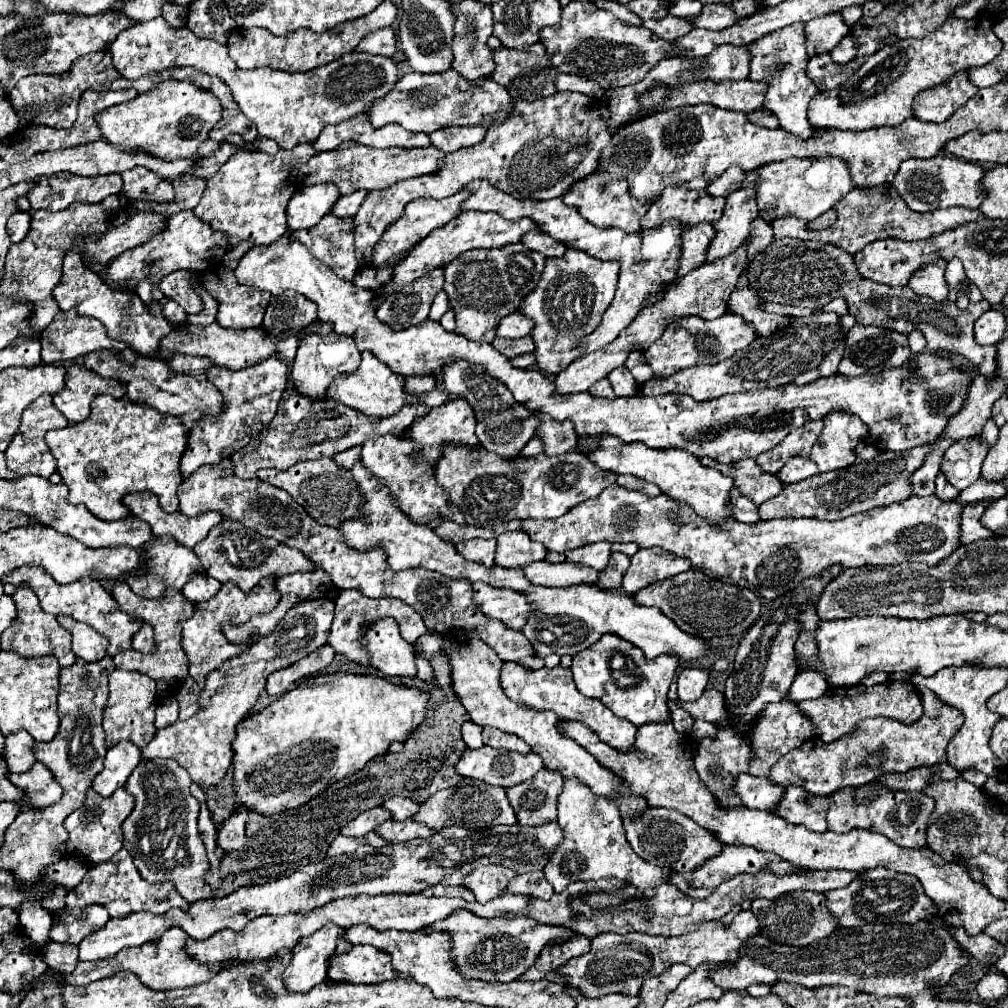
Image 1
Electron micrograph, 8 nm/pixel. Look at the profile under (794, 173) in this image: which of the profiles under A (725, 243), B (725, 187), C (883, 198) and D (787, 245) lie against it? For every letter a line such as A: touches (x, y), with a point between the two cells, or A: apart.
A: touches (755, 196)
B: touches (742, 180)
C: touches (790, 217)
D: apart

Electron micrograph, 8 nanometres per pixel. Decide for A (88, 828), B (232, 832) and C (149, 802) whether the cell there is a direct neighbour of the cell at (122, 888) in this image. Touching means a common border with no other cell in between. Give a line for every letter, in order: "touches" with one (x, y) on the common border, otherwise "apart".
A: touches (108, 860)
B: apart
C: touches (157, 881)

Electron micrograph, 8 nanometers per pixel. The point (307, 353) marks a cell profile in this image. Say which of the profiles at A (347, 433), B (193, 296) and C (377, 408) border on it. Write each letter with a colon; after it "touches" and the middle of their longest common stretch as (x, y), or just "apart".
A: touches (305, 395)
B: apart
C: touches (342, 374)

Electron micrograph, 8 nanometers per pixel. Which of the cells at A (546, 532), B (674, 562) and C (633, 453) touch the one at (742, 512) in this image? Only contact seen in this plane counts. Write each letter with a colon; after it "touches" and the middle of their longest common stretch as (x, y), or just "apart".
A: touches (746, 522)
B: apart
C: touches (731, 502)

